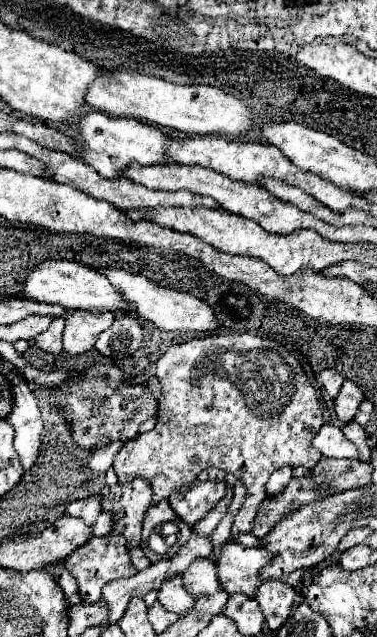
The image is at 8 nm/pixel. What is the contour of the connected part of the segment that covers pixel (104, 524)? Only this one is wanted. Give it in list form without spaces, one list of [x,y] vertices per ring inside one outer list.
[[[103,513],[103,515],[99,515],[97,523],[91,527],[91,533],[93,535],[107,535],[109,531],[111,531],[111,515]]]

